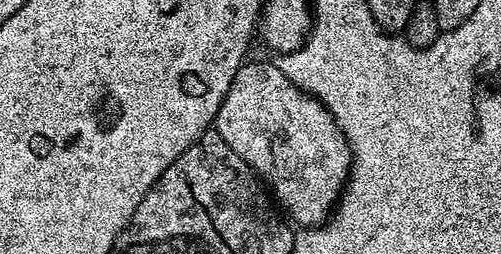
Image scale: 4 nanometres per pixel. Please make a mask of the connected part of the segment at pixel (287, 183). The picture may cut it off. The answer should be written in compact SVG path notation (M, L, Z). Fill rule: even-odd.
M276 63L242 64L235 78L231 78L231 86L227 86L227 94L217 111L215 131L257 173L271 196L273 191L272 199L277 199L285 207L284 215L289 215L288 219L294 225L320 226L329 219L345 189L349 168L353 164L353 153L349 151L349 143L333 115L314 96L302 88L296 88L283 74L283 70L277 68Z

